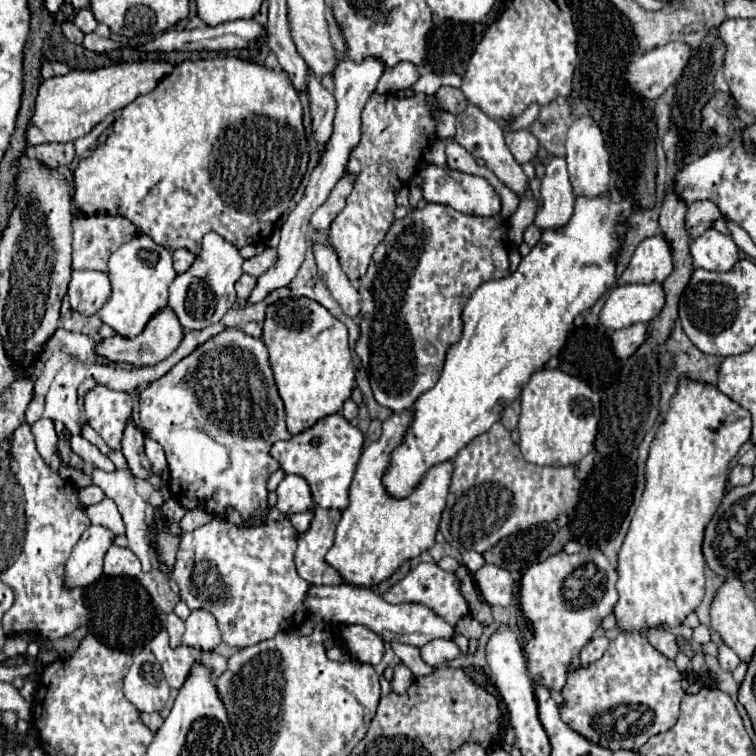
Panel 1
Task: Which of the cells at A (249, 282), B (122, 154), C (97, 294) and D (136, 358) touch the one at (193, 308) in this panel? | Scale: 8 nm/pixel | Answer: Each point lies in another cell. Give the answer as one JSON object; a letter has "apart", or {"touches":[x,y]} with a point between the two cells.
{"A":{"touches":[234,287]},"B":{"touches":[219,235]},"C":"apart","D":{"touches":[177,317]}}

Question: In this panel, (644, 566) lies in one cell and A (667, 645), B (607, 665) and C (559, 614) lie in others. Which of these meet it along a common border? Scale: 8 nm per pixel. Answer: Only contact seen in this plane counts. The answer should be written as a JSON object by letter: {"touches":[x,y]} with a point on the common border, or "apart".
{"A":{"touches":[656,626]},"B":{"touches":[632,629]},"C":{"touches":[616,589]}}

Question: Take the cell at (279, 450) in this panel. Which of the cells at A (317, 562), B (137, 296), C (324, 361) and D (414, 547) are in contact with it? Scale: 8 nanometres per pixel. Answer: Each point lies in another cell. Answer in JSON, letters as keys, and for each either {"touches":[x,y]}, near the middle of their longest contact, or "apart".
{"A":{"touches":[328,508]},"B":"apart","C":{"touches":[315,422]},"D":{"touches":[353,476]}}

